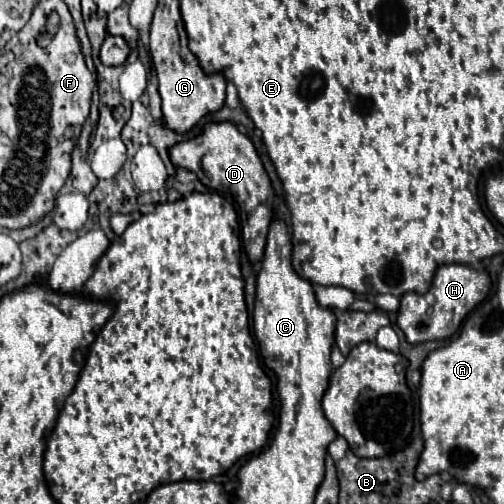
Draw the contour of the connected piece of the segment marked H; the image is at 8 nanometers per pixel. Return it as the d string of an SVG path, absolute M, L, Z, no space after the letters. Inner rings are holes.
M459 263L441 265L435 273L433 285L425 295L415 295L415 293L403 295L397 325L405 333L409 343L447 339L459 329L461 321L487 298L489 289L491 289L491 279L487 271L475 271L469 265L459 265Z

